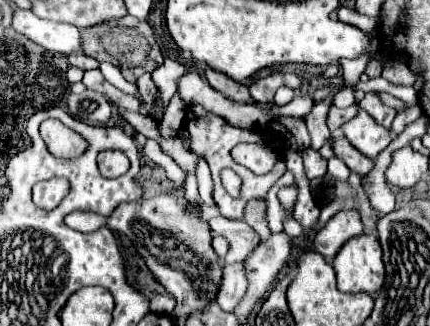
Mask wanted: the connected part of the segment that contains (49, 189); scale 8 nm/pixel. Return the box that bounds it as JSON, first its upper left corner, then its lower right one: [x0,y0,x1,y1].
[33,178,69,210]

